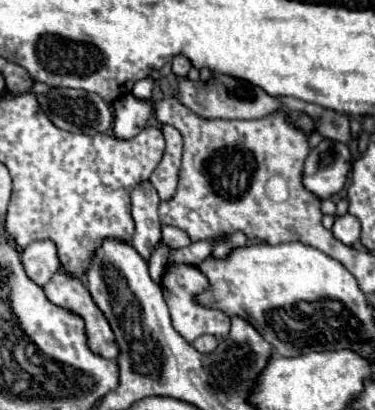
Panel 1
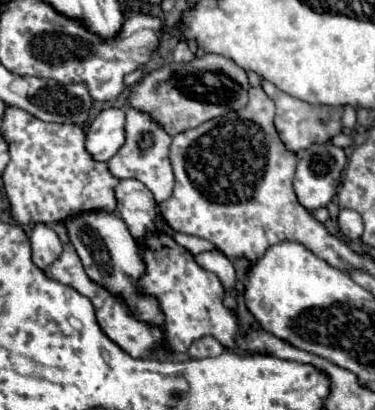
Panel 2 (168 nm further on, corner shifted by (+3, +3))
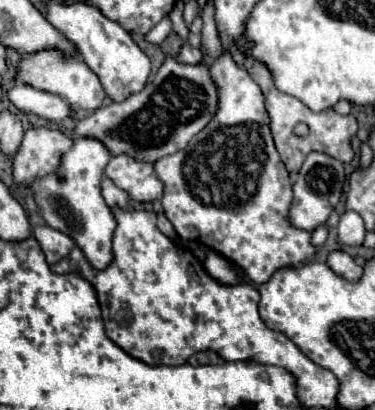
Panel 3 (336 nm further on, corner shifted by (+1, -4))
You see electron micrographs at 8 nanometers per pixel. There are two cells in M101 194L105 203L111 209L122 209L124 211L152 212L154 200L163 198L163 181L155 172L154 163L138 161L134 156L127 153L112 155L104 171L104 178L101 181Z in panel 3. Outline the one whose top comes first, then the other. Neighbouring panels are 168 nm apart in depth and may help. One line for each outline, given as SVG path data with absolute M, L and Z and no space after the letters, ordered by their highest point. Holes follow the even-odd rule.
M127 153L112 155L104 177L127 192L133 201L152 203L163 198L163 181L157 176L154 163L138 161Z
M107 177L102 179L100 187L105 203L111 209L144 212L153 211L153 205L151 203L133 201L127 192L115 186L114 182L108 180Z

